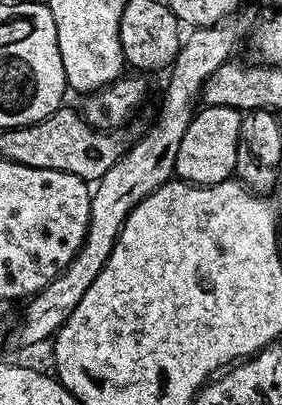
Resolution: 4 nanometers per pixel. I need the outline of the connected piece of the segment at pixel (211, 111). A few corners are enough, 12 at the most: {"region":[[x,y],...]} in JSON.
{"region":[[203,106],[177,152],[175,178],[228,181],[243,114]]}

